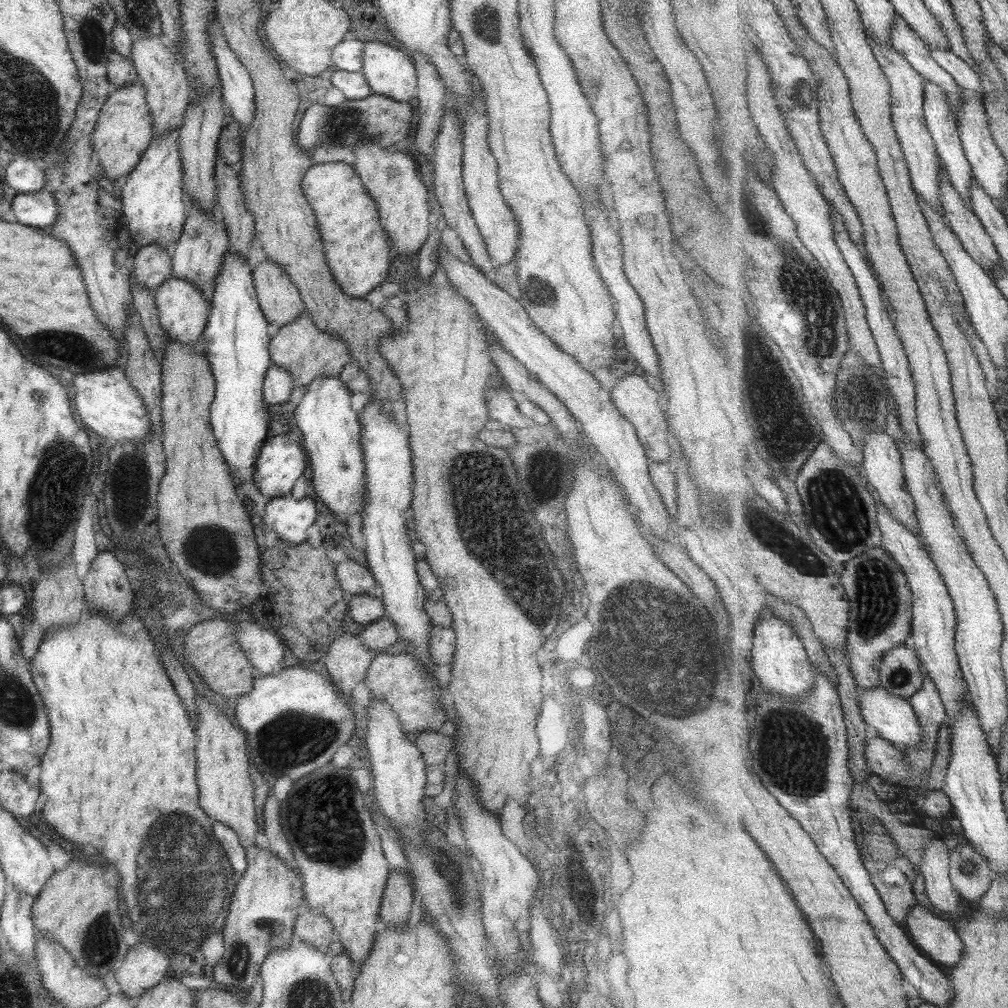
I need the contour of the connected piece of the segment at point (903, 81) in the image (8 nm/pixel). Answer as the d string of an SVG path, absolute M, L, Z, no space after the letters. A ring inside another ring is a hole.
M869 36L869 44L873 47L873 52L880 62L884 74L888 77L892 86L892 119L895 124L897 136L900 138L901 146L908 160L908 167L912 175L914 188L919 192L919 196L929 201L935 210L945 218L945 209L940 201L940 168L942 160L938 155L935 141L931 136L929 127L926 123L924 111L924 86L925 80L907 59L894 47L884 49L878 42Z

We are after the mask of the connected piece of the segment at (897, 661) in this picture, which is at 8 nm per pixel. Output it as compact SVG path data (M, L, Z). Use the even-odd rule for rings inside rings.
M906 643L884 656L880 671L881 685L901 698L909 700L924 687L922 662L916 650Z

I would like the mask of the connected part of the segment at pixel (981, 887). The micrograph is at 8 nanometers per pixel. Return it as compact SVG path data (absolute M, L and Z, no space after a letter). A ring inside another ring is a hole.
M969 844L950 852L950 877L963 901L976 901L992 887L995 880L989 863Z

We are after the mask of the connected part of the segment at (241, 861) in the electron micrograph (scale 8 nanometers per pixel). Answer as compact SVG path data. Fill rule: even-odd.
M212 821L211 828L213 838L221 845L221 852L225 853L235 876L240 876L246 867L246 854L241 840L224 824Z

